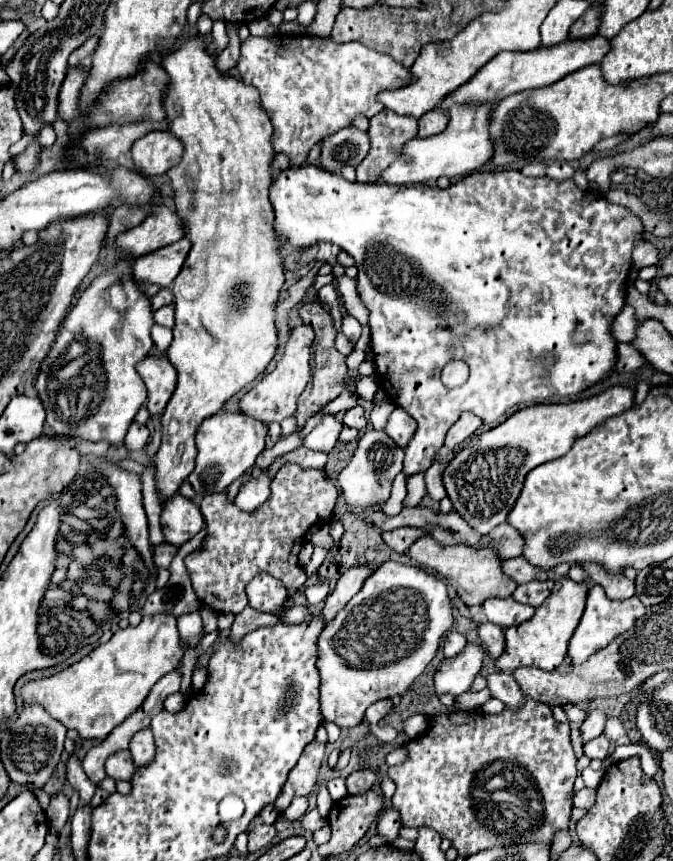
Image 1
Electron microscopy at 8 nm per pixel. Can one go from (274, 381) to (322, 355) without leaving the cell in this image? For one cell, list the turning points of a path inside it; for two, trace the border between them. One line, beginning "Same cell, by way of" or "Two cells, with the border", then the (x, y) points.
Two cells, with the border (295, 415), (298, 399), (306, 390), (312, 374), (312, 345), (315, 339), (315, 331), (310, 326), (304, 325)

